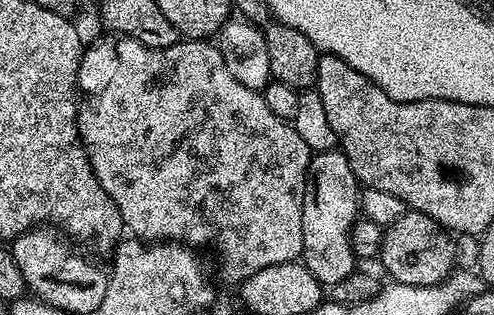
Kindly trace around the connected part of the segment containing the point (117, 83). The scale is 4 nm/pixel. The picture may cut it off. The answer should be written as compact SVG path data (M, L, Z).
M107 34L83 50L82 64L78 70L78 91L78 136L82 139L82 148L86 150L90 168L96 173L96 181L100 181L104 193L108 193L116 209L120 209L122 226L133 238L143 241L173 241L191 249L207 247L218 254L223 273L235 281L246 279L256 273L256 269L292 263L301 256L302 214L310 175L311 149L304 145L293 122L276 117L276 113L268 109L265 94L247 89L240 85L240 81L236 81L236 77L232 77L228 65L224 65L224 57L213 42L186 39L173 43L171 47L152 49L129 35Z

